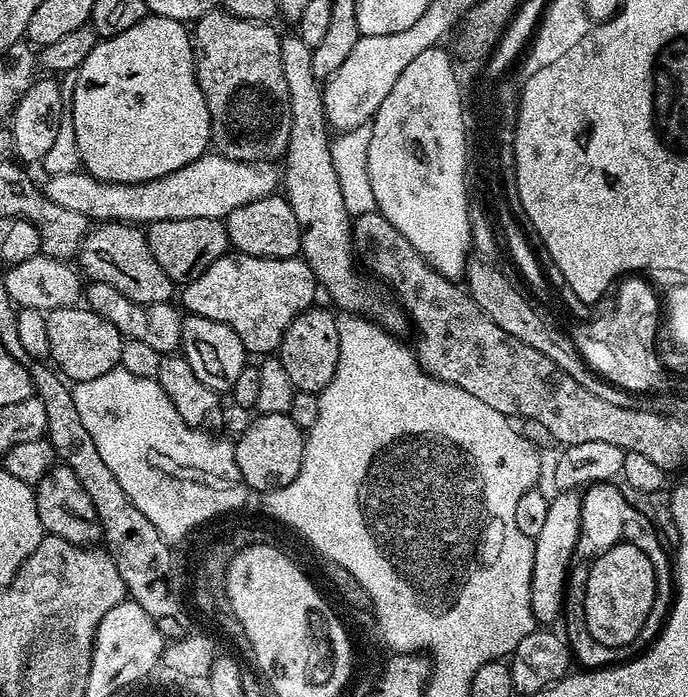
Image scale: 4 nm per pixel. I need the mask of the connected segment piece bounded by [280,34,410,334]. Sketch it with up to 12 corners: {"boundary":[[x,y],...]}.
{"boundary":[[280,37],[291,130],[282,184],[300,254],[337,309],[410,321],[356,273],[313,49]]}

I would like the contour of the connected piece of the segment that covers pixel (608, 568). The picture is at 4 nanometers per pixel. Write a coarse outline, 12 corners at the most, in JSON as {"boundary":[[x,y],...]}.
{"boundary":[[637,545],[591,561],[586,623],[603,646],[634,642],[655,598]]}

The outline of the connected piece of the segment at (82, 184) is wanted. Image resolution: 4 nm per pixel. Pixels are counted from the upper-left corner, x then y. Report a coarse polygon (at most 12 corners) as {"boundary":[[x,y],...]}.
{"boundary":[[205,154],[141,184],[48,176],[92,222],[224,220],[278,188],[275,163]]}

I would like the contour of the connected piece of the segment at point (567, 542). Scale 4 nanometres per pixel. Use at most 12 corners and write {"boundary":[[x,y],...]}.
{"boundary":[[581,493],[548,501],[534,538],[530,604],[537,625],[564,611],[582,518]]}

